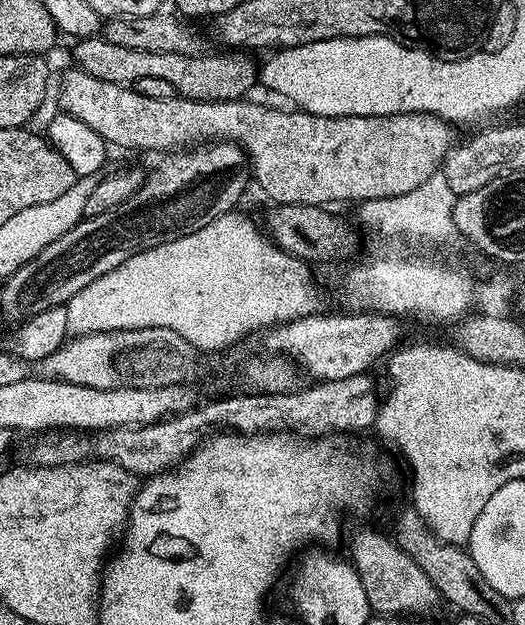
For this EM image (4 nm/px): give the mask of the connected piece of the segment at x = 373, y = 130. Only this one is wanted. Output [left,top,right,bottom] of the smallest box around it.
[59,68,456,206]

